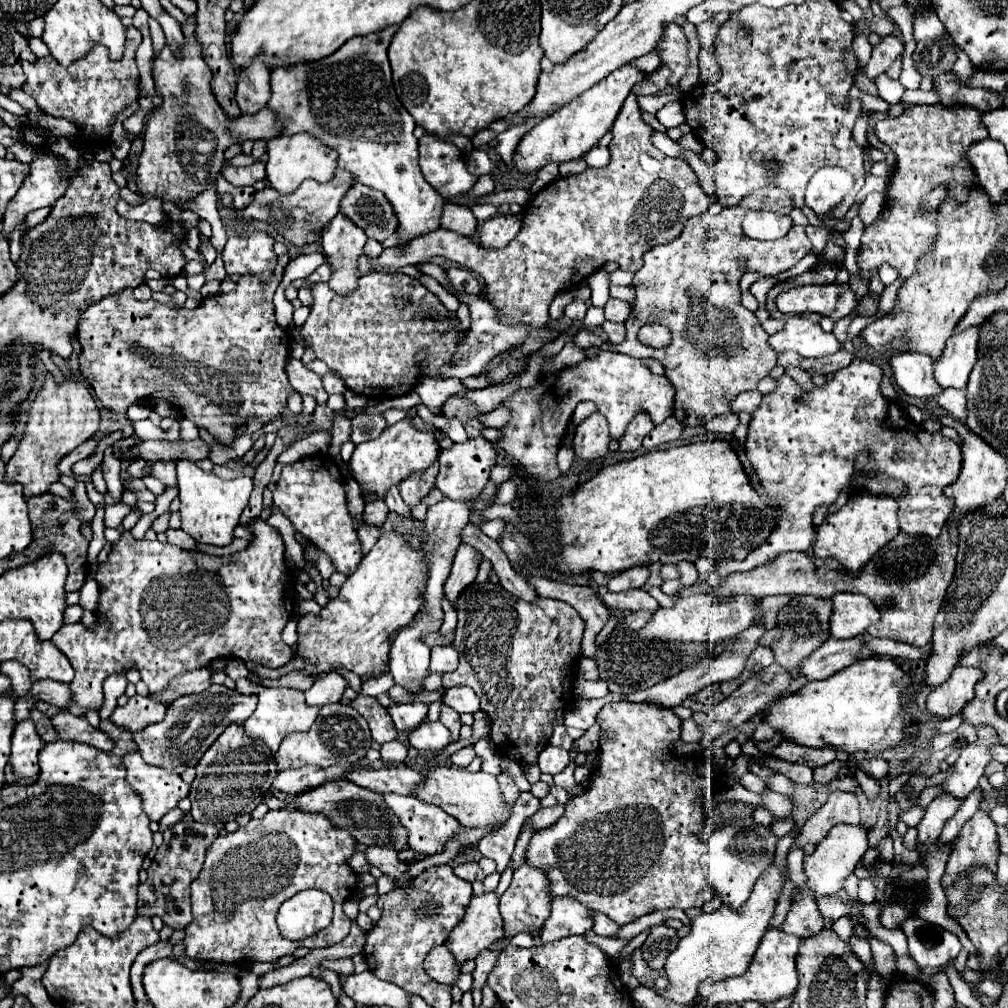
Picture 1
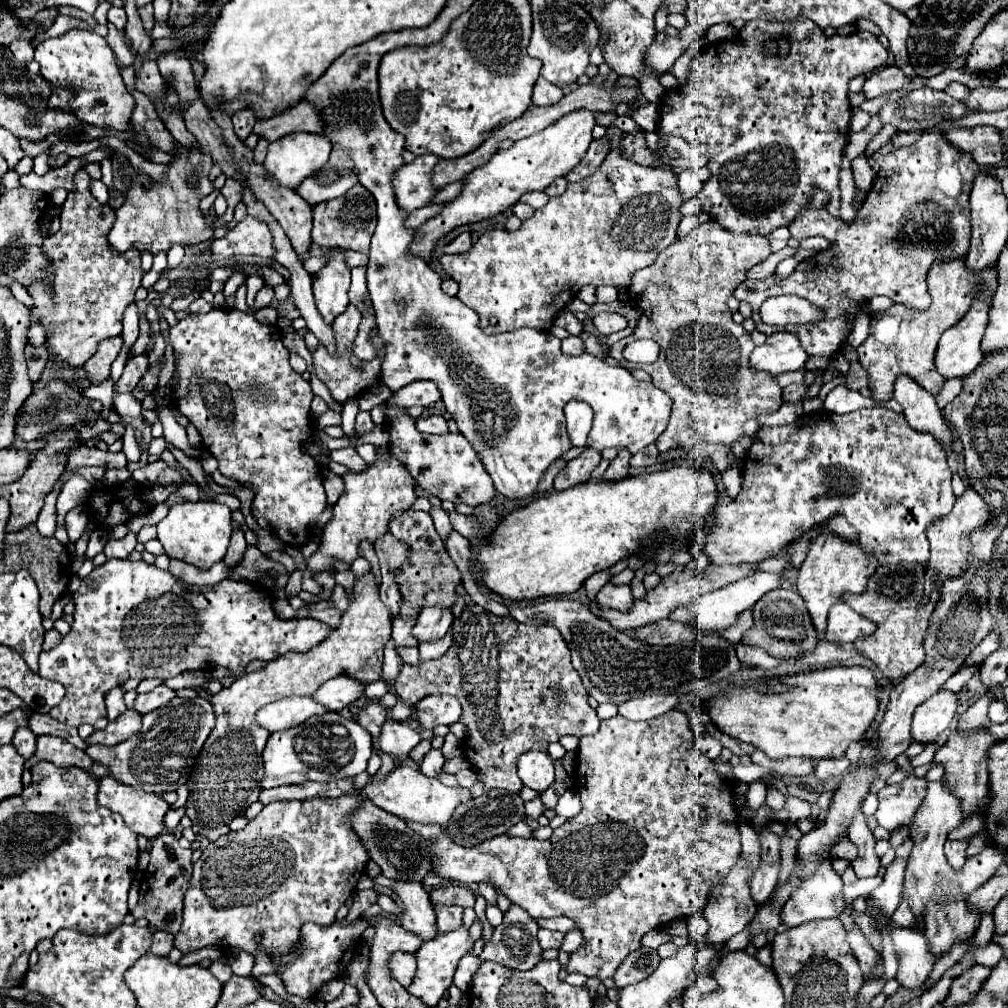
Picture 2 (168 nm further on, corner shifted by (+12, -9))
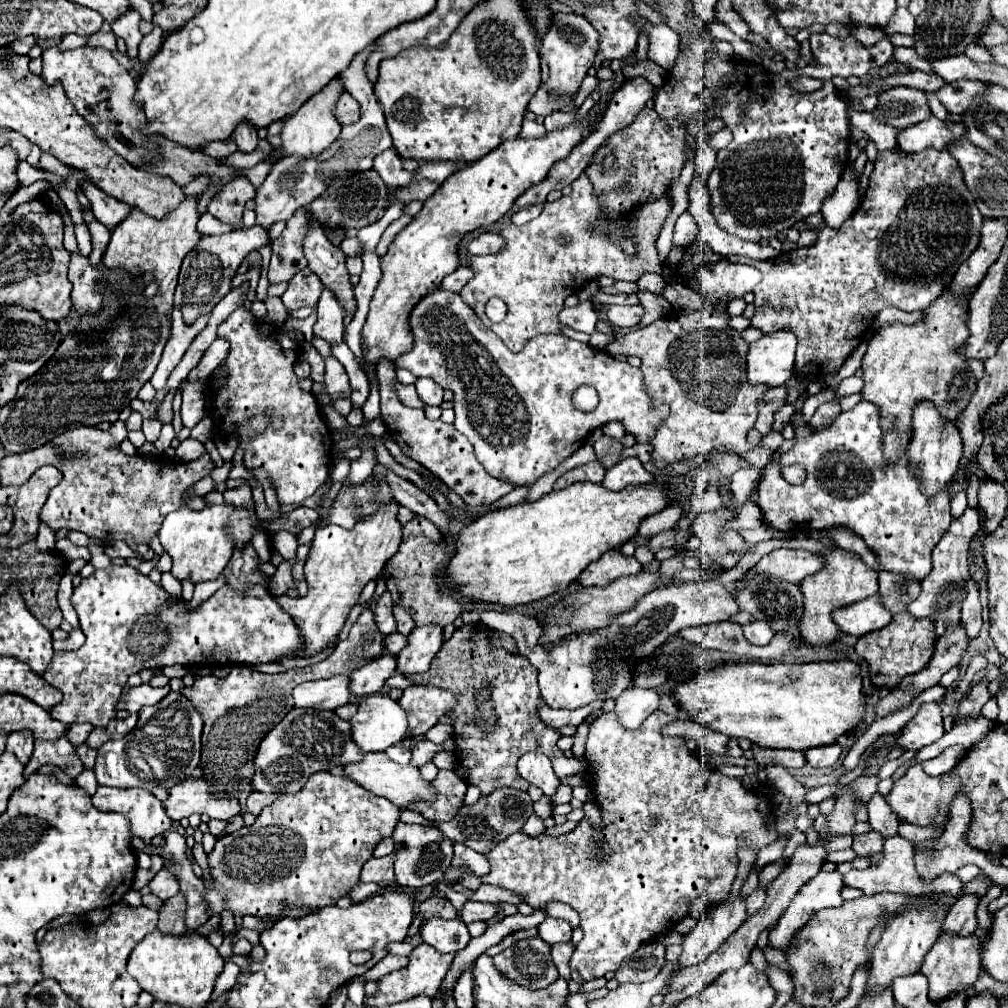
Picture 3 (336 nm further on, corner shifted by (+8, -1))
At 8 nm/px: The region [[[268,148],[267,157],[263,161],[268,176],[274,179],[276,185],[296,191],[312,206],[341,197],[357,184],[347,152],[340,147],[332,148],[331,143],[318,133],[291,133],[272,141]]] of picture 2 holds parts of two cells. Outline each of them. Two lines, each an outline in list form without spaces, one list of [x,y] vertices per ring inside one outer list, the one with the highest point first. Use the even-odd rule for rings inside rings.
[[[297,132],[282,137],[282,139],[277,141],[272,141],[268,148],[267,157],[263,161],[263,167],[268,176],[274,179],[276,185],[296,191],[303,181],[306,181],[308,177],[314,176],[327,164],[332,145],[318,133]]]
[[[336,147],[332,148],[329,160],[323,169],[303,181],[296,192],[314,206],[322,201],[345,195],[356,184],[357,179],[353,176],[352,163],[348,160],[347,152]]]

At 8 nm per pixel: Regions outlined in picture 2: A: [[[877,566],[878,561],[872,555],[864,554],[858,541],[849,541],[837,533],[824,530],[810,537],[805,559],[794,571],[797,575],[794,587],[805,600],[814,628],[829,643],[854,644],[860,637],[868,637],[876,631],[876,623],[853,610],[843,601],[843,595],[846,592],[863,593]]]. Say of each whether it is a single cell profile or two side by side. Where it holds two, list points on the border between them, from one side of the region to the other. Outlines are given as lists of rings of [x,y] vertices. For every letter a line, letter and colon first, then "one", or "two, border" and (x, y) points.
A: two, border (842, 601), (835, 602), (828, 609), (823, 635)

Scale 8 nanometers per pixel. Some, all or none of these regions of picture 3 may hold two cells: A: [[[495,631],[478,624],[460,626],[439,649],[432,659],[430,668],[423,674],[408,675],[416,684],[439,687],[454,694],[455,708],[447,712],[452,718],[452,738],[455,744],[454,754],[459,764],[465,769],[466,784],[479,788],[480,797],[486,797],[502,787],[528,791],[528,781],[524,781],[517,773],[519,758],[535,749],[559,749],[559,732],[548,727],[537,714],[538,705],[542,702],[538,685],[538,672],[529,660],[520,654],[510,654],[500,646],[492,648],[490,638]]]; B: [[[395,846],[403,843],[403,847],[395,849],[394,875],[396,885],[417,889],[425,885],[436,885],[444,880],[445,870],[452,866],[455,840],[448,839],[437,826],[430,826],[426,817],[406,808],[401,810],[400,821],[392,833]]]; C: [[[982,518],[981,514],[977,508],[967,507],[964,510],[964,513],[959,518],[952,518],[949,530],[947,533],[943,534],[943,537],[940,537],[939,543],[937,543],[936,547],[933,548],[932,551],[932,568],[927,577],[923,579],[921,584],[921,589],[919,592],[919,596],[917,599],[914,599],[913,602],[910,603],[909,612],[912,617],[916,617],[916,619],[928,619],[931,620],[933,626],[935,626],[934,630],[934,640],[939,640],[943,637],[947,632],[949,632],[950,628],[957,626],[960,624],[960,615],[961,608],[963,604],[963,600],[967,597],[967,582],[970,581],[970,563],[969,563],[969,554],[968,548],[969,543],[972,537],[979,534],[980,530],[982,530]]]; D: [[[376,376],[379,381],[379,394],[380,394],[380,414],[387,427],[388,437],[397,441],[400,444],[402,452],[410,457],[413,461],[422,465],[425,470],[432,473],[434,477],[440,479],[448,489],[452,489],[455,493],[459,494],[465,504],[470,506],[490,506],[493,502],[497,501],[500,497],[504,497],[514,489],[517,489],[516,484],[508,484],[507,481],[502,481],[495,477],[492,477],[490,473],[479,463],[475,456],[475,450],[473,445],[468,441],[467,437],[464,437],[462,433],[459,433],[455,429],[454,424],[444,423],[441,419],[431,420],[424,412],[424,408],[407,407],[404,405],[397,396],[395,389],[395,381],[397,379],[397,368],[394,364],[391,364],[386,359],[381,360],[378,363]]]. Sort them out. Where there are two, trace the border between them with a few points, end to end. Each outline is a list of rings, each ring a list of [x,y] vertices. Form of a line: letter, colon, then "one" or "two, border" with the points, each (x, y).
A: one
B: two, border (400, 821), (414, 823), (428, 825)
C: one
D: one

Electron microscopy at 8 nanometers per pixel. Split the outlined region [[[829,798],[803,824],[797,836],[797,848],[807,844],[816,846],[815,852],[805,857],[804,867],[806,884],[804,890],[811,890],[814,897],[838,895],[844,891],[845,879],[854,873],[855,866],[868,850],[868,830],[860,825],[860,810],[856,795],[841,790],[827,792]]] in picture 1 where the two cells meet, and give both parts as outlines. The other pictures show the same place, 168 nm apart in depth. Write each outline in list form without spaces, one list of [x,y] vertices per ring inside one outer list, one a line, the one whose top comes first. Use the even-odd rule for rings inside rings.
[[[841,790],[827,792],[829,798],[803,824],[797,836],[797,848],[807,844],[818,846],[828,836],[830,828],[838,824],[860,825],[860,810],[856,795]]]
[[[838,824],[830,828],[828,836],[815,848],[815,852],[805,857],[806,884],[804,890],[811,890],[814,897],[838,895],[844,891],[845,879],[854,873],[855,866],[868,850],[868,830],[861,825]]]

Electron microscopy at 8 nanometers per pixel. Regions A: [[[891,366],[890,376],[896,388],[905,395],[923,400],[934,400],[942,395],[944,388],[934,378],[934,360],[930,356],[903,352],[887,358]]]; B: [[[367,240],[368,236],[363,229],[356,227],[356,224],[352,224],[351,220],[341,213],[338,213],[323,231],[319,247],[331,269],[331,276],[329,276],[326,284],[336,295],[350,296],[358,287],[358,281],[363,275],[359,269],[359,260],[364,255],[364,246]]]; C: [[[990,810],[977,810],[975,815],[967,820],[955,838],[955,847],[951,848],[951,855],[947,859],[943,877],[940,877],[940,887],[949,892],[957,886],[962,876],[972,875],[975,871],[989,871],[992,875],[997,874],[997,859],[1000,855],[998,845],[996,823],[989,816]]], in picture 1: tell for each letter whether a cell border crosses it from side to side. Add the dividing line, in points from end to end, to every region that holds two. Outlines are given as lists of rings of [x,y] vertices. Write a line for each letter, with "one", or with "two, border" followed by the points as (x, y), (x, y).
A: one
B: one
C: one

